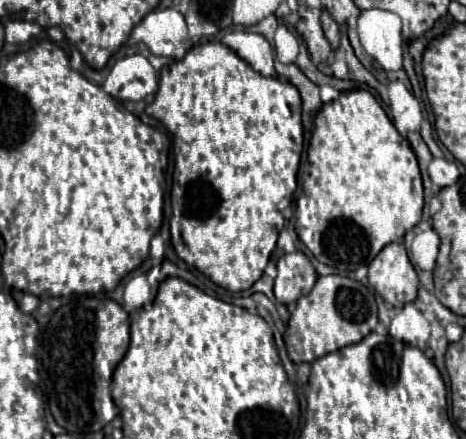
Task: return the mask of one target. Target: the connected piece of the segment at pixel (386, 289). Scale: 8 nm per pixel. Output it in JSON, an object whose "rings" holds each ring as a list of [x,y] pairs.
{"rings":[[[390,243],[386,245],[368,265],[368,281],[370,285],[376,289],[376,293],[390,305],[394,307],[402,307],[406,301],[414,301],[416,299],[416,291],[418,291],[418,277],[416,271],[408,259],[406,247],[402,243]]]}

